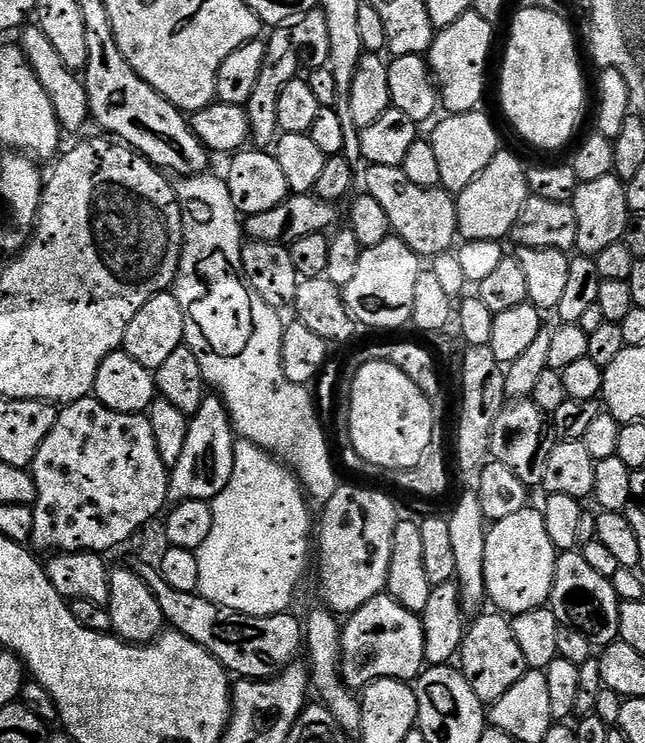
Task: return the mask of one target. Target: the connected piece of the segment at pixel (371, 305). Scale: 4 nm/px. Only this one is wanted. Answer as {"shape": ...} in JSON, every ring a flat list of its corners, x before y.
{"shape":[[390,235,378,246,364,249,362,258,358,258,358,270,354,278,343,289,344,301,348,312,357,325,368,328,400,328,412,319,414,310,414,290,422,271,421,257,416,255,406,242]]}

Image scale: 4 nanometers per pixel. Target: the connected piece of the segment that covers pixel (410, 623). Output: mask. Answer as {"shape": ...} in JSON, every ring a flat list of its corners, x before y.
{"shape":[[381,594,370,598,370,602,343,621,340,673,349,688,363,690,376,680,412,682,425,667,424,627,420,616,394,602,392,596]]}

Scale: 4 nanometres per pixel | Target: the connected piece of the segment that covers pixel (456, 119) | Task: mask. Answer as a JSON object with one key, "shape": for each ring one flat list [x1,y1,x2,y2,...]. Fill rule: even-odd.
{"shape":[[484,110,457,112,445,115,443,118,445,120,430,133,430,139,442,173,440,187,445,192,458,194,466,190,466,186,470,186,470,182,474,182,474,178,478,178,478,174,486,170,486,166,490,166,496,153,501,151,502,144,491,118,484,113]]}

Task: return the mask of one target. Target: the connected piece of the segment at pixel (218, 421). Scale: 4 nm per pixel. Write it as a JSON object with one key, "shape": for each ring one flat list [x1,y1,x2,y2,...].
{"shape":[[205,395,202,406,188,421,186,447,182,450,182,458,170,470,168,481,169,501,207,500,226,490,226,482,230,482,230,474,234,474,234,429,228,419,228,410,219,395]]}

